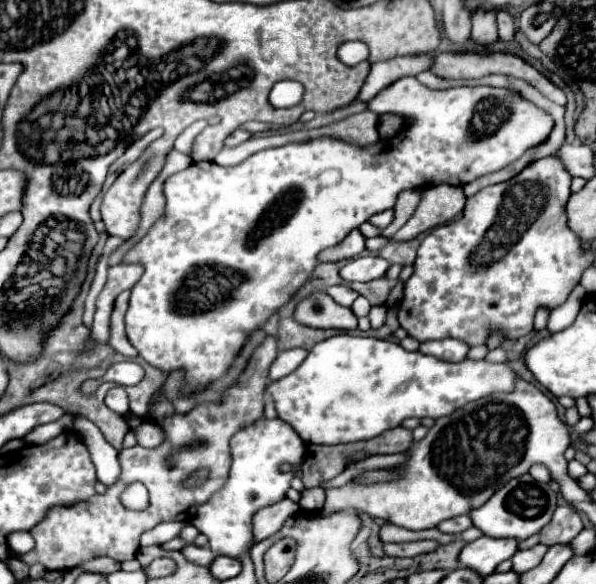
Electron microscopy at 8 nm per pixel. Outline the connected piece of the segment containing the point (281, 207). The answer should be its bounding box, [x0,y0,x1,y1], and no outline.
[122,77,554,387]

